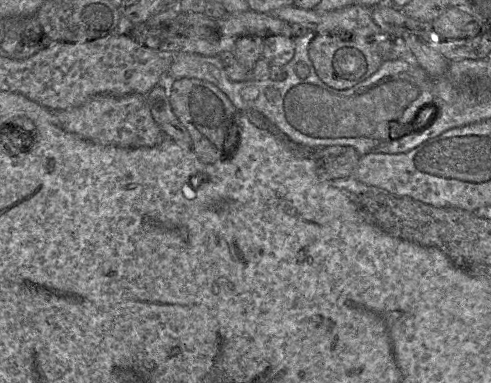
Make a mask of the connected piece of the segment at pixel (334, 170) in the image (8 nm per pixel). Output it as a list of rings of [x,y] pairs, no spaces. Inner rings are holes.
[[[351,146],[320,147],[313,153],[317,173],[328,181],[351,176],[360,158],[359,153]]]

